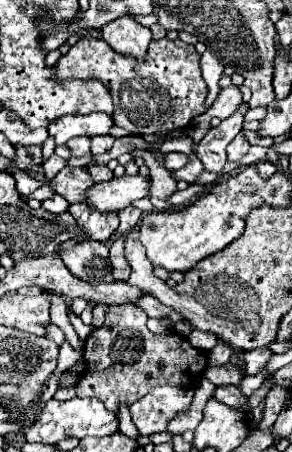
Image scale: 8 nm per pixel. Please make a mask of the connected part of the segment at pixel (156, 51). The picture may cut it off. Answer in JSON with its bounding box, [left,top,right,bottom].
[54,39,208,135]

